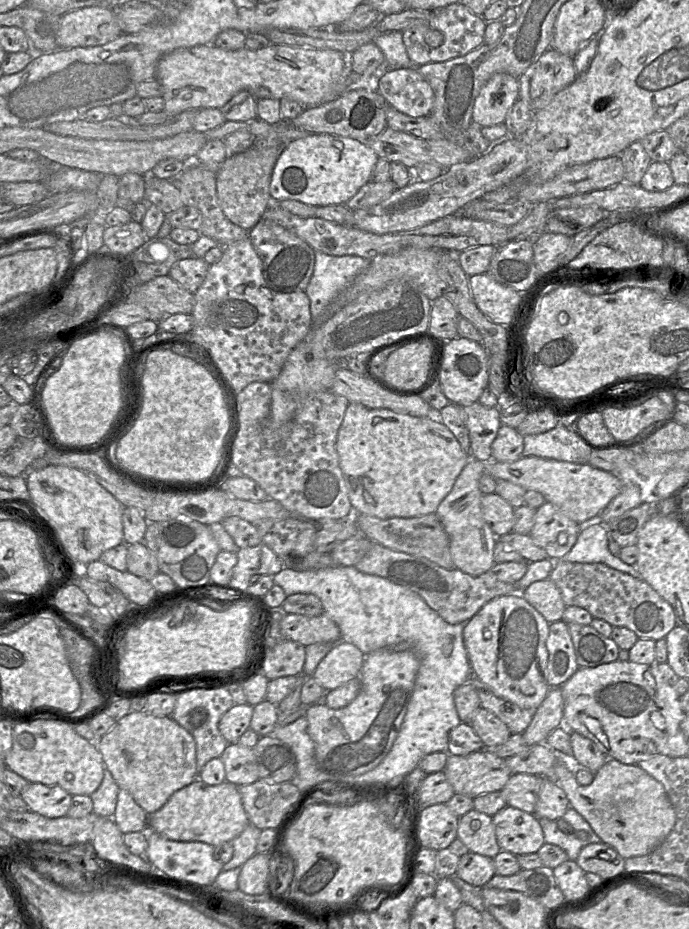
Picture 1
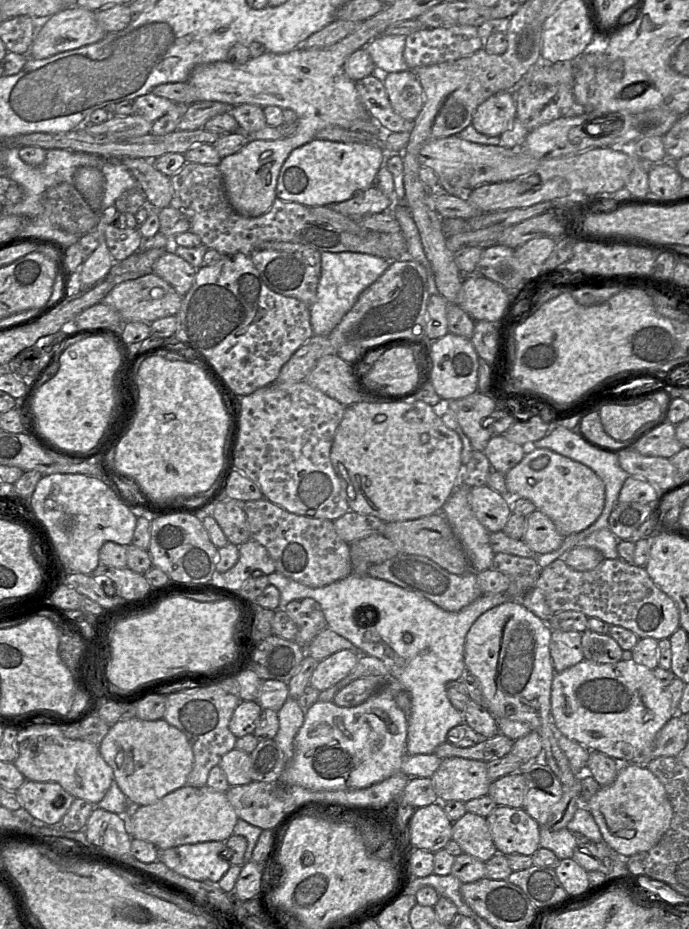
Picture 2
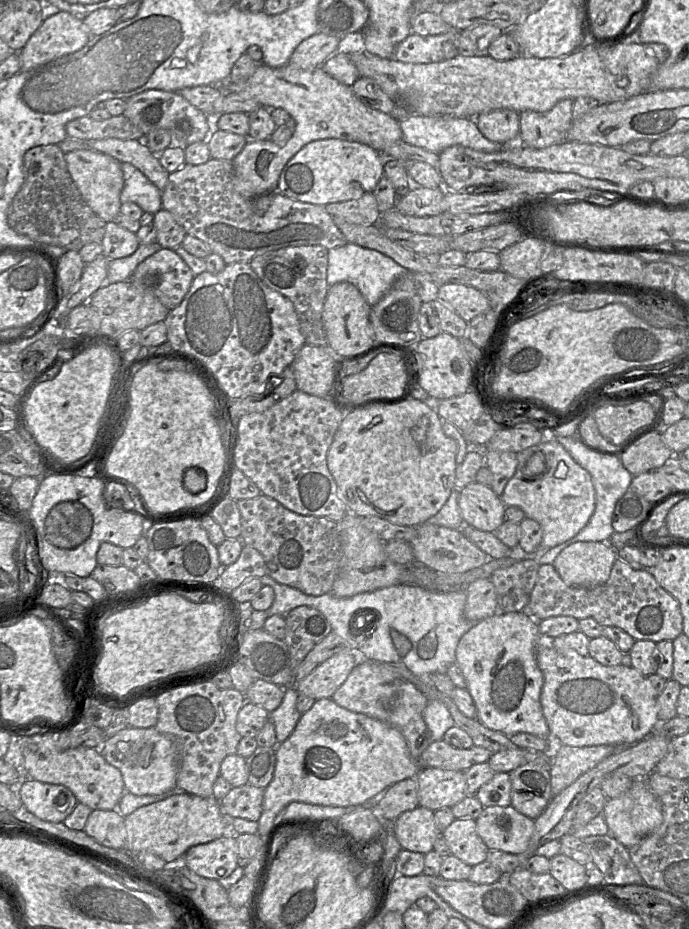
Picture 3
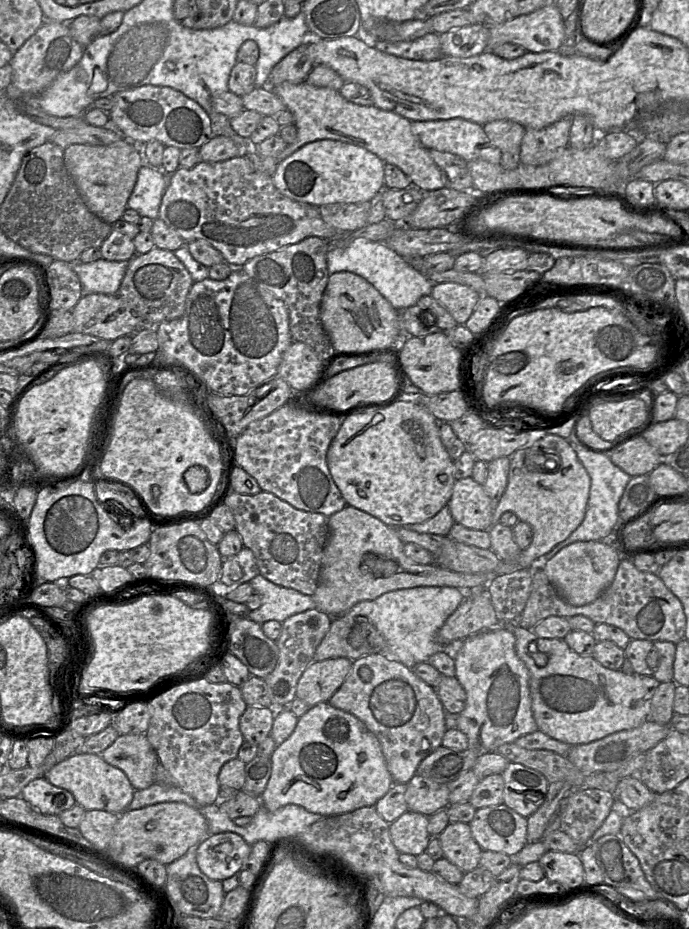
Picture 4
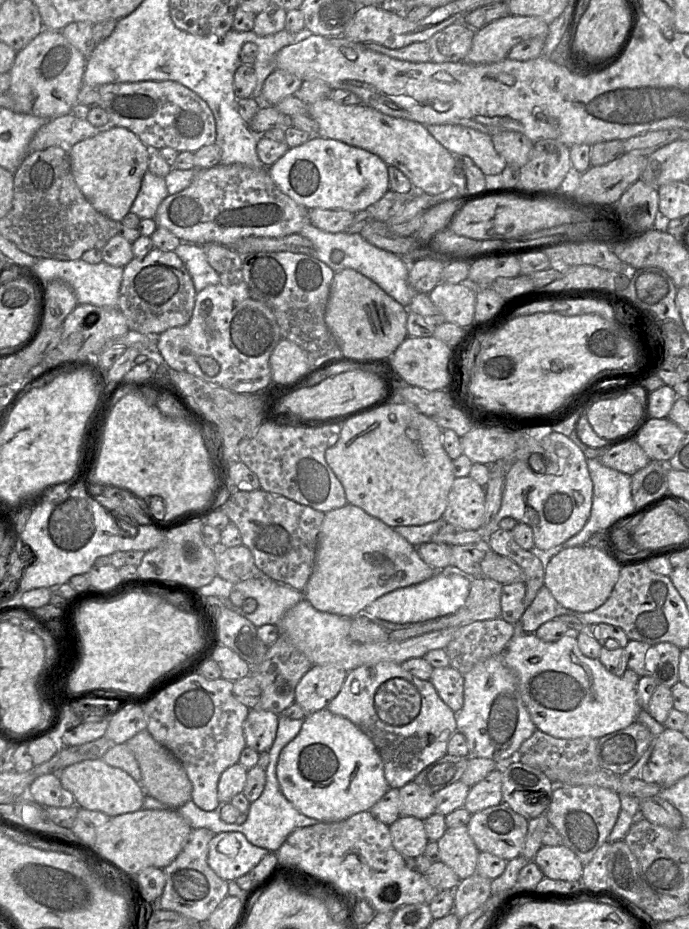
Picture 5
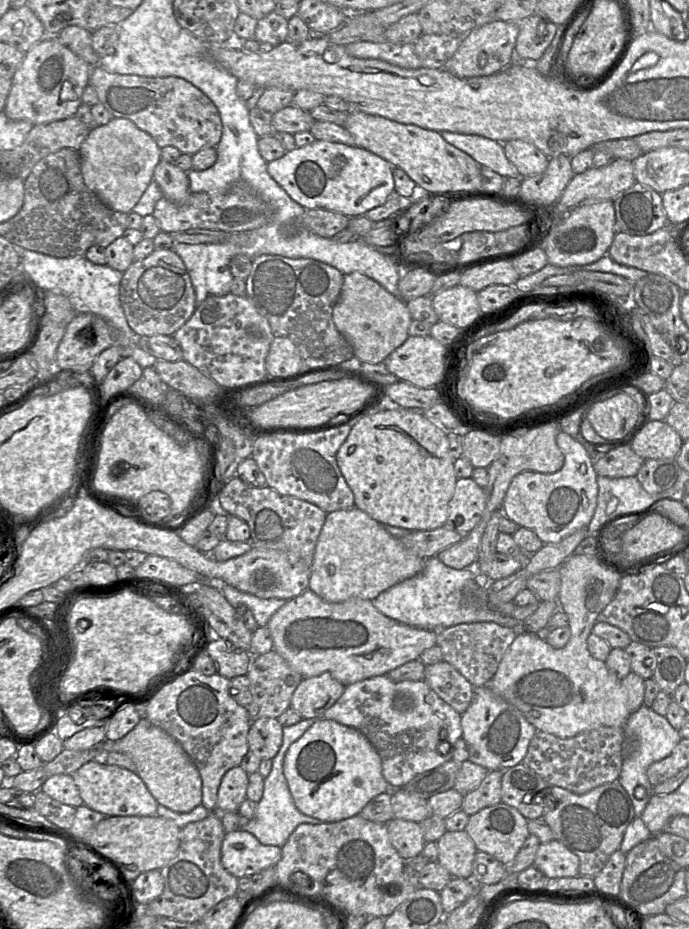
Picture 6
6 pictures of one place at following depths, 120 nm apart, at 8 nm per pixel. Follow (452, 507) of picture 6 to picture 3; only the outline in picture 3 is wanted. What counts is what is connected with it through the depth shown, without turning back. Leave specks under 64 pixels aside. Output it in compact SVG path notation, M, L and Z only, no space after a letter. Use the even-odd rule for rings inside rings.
M477 481L460 489L458 504L465 525L478 530L494 532L506 520L501 497Z

